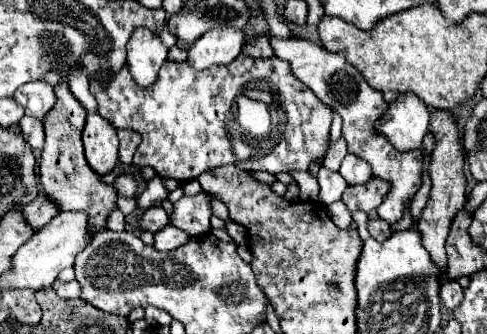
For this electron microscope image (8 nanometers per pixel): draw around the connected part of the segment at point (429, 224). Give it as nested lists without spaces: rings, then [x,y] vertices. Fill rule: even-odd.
[[[434,110],[432,112],[432,120],[430,120],[430,130],[434,132],[436,136],[436,148],[434,152],[430,154],[432,162],[430,162],[430,178],[432,178],[432,192],[430,192],[430,200],[418,220],[418,232],[422,236],[422,246],[430,252],[432,256],[432,262],[440,268],[440,274],[438,274],[438,282],[442,284],[444,278],[446,278],[446,272],[448,272],[448,266],[446,266],[446,250],[444,250],[444,242],[448,238],[448,232],[450,232],[450,224],[456,216],[456,212],[464,206],[466,202],[466,180],[464,180],[464,174],[462,174],[462,166],[464,166],[464,158],[462,158],[462,146],[460,146],[460,134],[458,134],[458,126],[456,126],[456,120],[454,116],[450,116],[448,112],[444,110]]]

